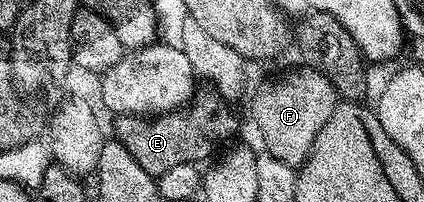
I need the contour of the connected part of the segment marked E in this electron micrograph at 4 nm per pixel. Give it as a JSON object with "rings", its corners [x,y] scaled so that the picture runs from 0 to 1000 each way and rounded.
{"rings":[[[483,441],[465,450],[443,520],[403,554],[361,574],[302,559],[276,569],[269,594],[274,599],[267,653],[271,688],[297,723],[297,743],[314,762],[316,792],[342,851],[370,881],[420,812],[472,812],[472,797],[486,787],[519,708],[533,698],[561,624],[554,564],[538,535],[540,510],[502,441]]]}

